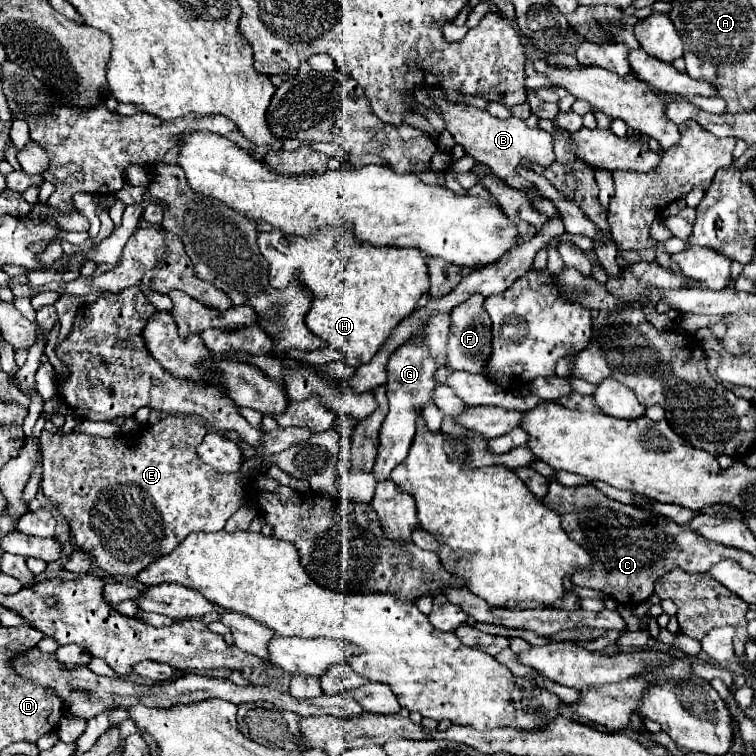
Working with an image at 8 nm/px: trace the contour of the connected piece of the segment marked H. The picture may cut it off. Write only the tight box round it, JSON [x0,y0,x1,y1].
[259,226,429,368]

